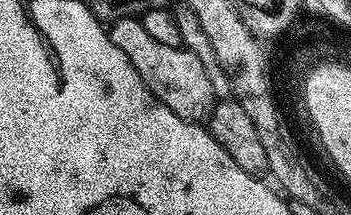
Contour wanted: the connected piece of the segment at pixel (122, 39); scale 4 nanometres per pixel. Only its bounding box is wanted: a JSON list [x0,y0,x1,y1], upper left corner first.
[110,18,217,121]

